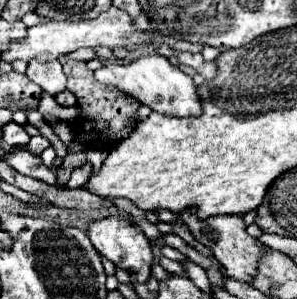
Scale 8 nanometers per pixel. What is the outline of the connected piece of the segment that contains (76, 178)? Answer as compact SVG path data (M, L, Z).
M85 163L85 167L79 167L79 169L75 169L75 171L71 173L70 179L67 181L67 185L65 185L65 189L83 187L83 185L87 183L89 175L91 175L91 163Z

